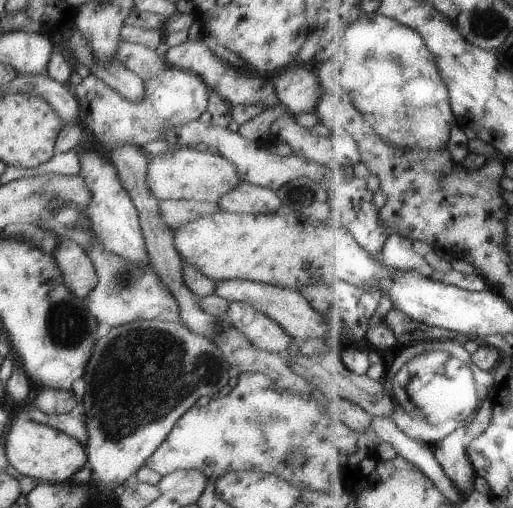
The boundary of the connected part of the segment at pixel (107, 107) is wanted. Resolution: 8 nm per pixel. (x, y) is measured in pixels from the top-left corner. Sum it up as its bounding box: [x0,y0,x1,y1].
[74,65,210,149]

